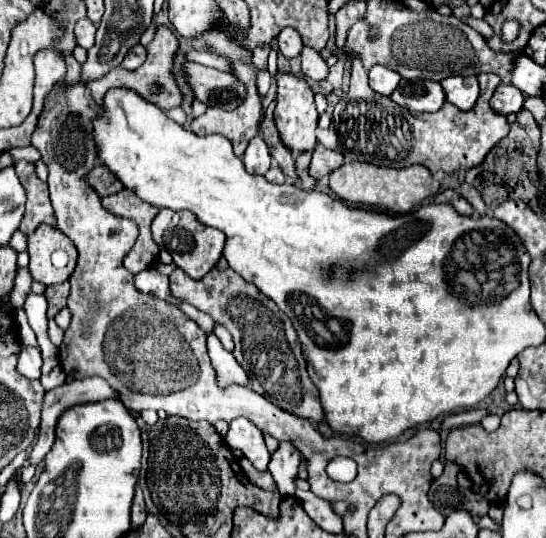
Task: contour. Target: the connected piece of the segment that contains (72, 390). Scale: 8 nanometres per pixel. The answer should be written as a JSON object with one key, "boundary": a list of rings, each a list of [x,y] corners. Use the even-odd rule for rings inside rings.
{"boundary":[[[98,376],[64,382],[62,386],[48,390],[42,404],[42,424],[38,430],[38,438],[30,452],[30,462],[40,464],[44,456],[50,452],[54,444],[56,422],[66,408],[76,404],[86,404],[86,402],[108,400],[108,398],[120,398],[120,396],[104,378],[98,378]]]}

